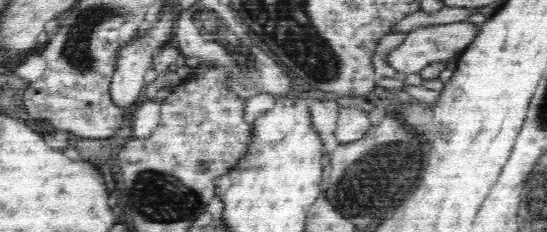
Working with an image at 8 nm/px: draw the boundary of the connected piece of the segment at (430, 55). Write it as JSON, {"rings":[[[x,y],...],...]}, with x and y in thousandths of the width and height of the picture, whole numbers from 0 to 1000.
{"rings":[[[834,95],[812,108],[770,112],[742,147],[740,168],[717,224],[706,237],[707,280],[718,284],[731,319],[768,315],[786,272],[821,263],[846,228],[865,168],[872,125],[861,95]]]}

